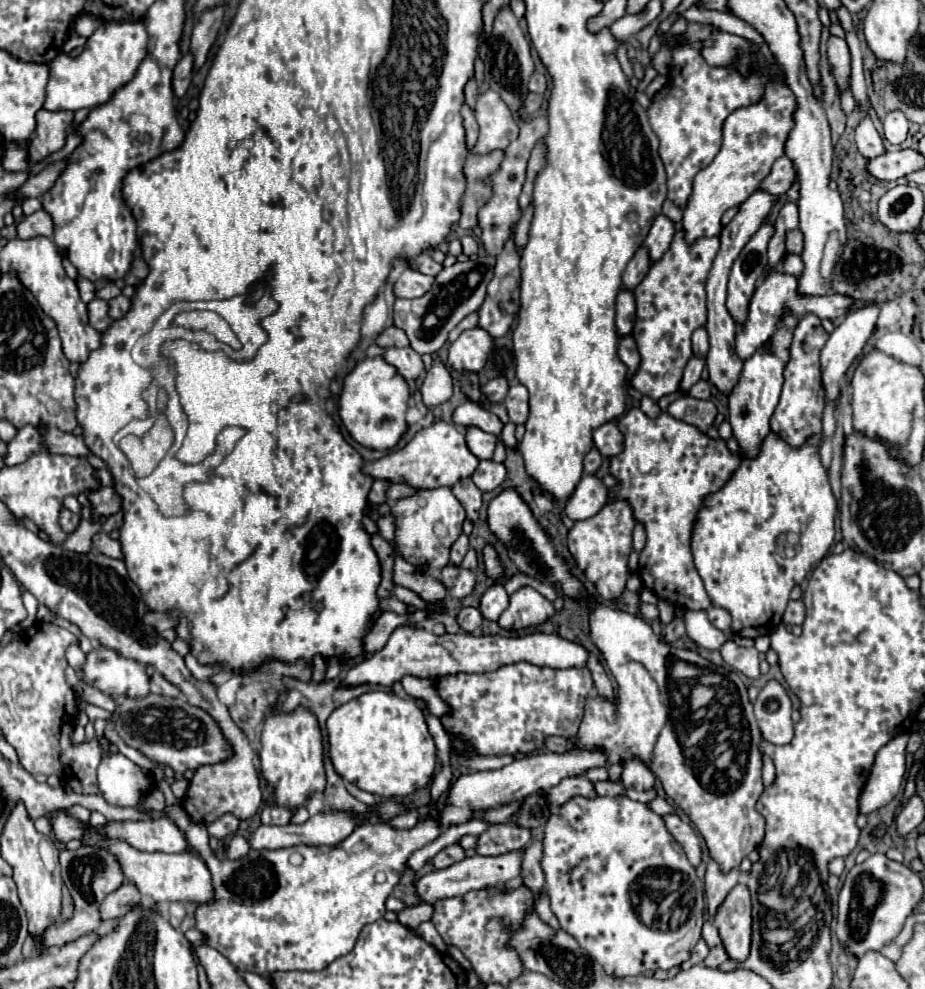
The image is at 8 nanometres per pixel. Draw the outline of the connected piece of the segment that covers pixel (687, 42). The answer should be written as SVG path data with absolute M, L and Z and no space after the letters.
M688 23L684 41L674 47L672 69L670 69L670 91L666 97L652 101L648 109L648 119L654 133L660 139L660 157L668 173L668 199L672 199L682 209L692 193L694 175L712 163L722 143L722 123L724 119L746 105L760 101L762 97L762 77L758 73L744 79L730 67L710 67L700 49L710 45L710 35L714 27L702 23Z

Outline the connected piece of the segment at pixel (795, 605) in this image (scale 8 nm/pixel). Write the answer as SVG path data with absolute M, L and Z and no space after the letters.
M790 601L788 607L786 607L786 613L782 617L782 623L784 625L800 625L806 617L806 609L804 609L804 603L802 601Z

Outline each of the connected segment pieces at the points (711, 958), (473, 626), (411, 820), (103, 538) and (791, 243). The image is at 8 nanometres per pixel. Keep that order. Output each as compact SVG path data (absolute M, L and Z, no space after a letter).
M718 945L718 947L712 947L712 949L710 949L710 953L708 953L708 957L706 957L704 963L706 963L708 967L720 967L726 959L728 959L728 953L726 953L724 945Z
M464 607L464 609L460 609L460 613L458 613L456 619L458 619L460 627L462 627L466 633L478 633L484 617L482 617L480 609L476 609L476 607Z
M410 809L408 813L402 813L400 817L394 817L388 823L392 827L396 827L396 829L412 829L416 825L416 821L418 821L418 811L416 809Z
M96 533L92 537L92 549L98 549L100 553L114 557L114 559L122 559L122 549L120 543L116 539L110 539L106 533Z
M794 229L786 235L786 251L800 255L800 249L804 249L804 237L800 237L800 231Z

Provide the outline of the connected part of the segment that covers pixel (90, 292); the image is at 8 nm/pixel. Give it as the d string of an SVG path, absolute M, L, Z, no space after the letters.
M78 277L76 279L76 285L78 285L78 291L80 291L80 299L84 301L84 303L90 303L96 295L94 295L94 283L92 281L88 281L88 279L82 279L82 277Z

